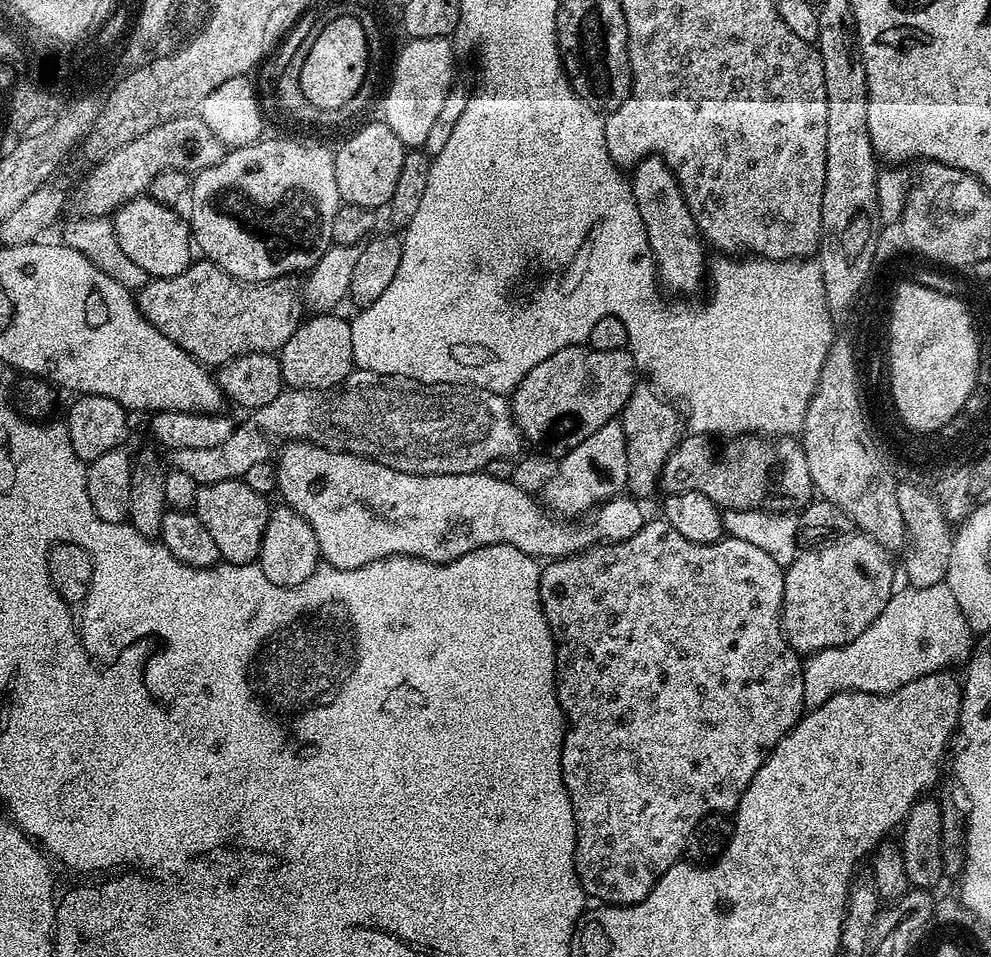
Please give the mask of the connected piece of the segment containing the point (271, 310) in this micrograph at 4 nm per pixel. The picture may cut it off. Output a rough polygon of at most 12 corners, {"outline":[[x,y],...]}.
{"outline":[[211,260],[138,292],[143,316],[205,366],[275,353],[302,296],[236,288]]}

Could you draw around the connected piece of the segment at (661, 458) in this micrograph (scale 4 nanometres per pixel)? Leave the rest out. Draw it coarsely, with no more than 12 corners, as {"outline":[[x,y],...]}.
{"outline":[[637,383],[619,422],[633,497],[658,492],[682,416]]}

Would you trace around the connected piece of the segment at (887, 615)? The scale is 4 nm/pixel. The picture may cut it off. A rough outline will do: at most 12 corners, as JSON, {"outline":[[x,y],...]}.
{"outline":[[947,583],[893,591],[854,642],[803,661],[804,707],[967,661]]}

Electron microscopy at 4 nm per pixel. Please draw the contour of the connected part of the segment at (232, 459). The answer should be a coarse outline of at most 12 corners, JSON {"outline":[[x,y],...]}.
{"outline":[[353,370],[285,387],[197,485],[243,478],[268,435],[419,476],[522,445],[499,392]]}

